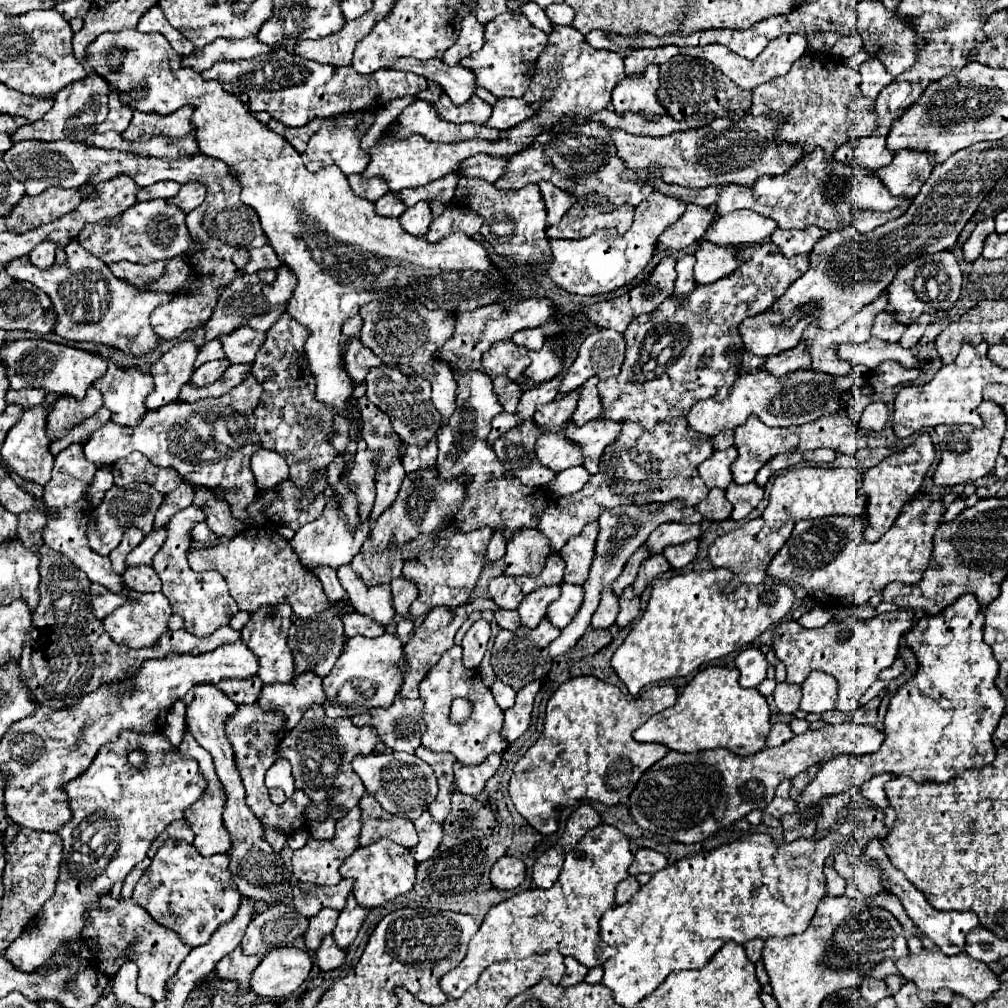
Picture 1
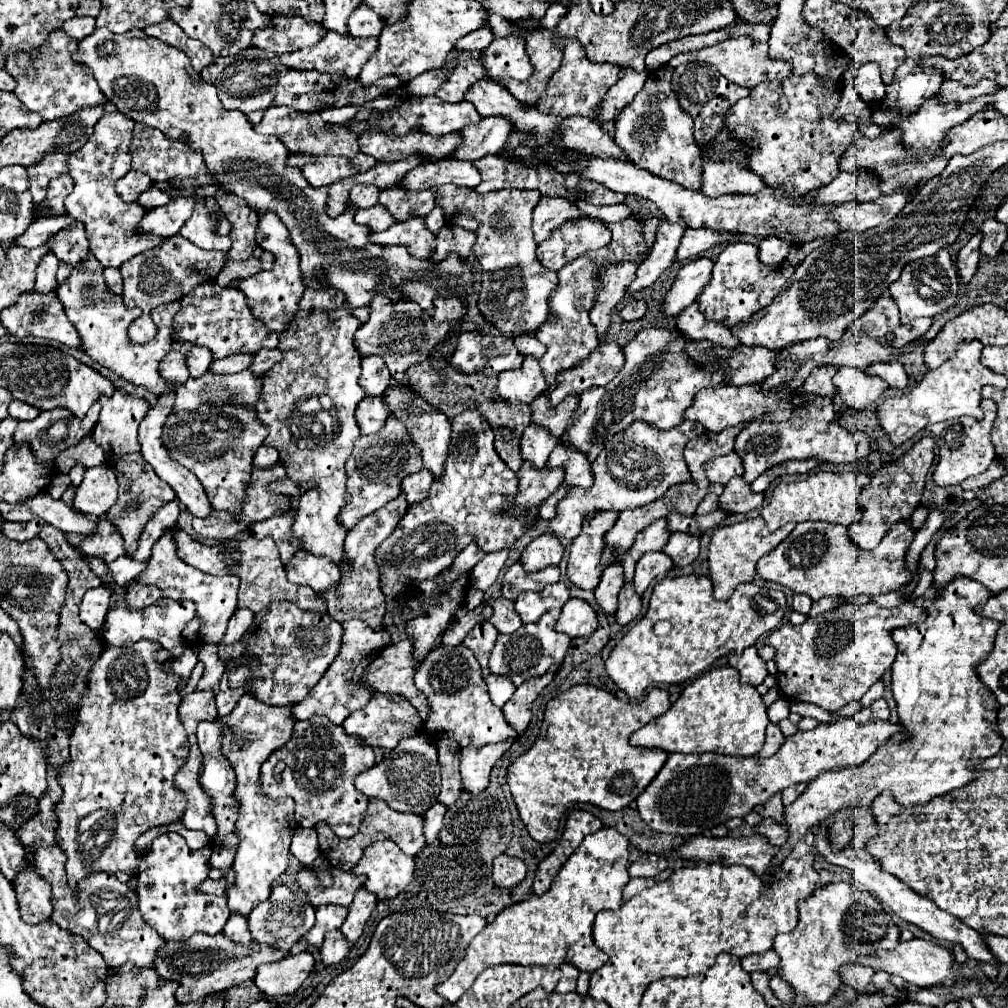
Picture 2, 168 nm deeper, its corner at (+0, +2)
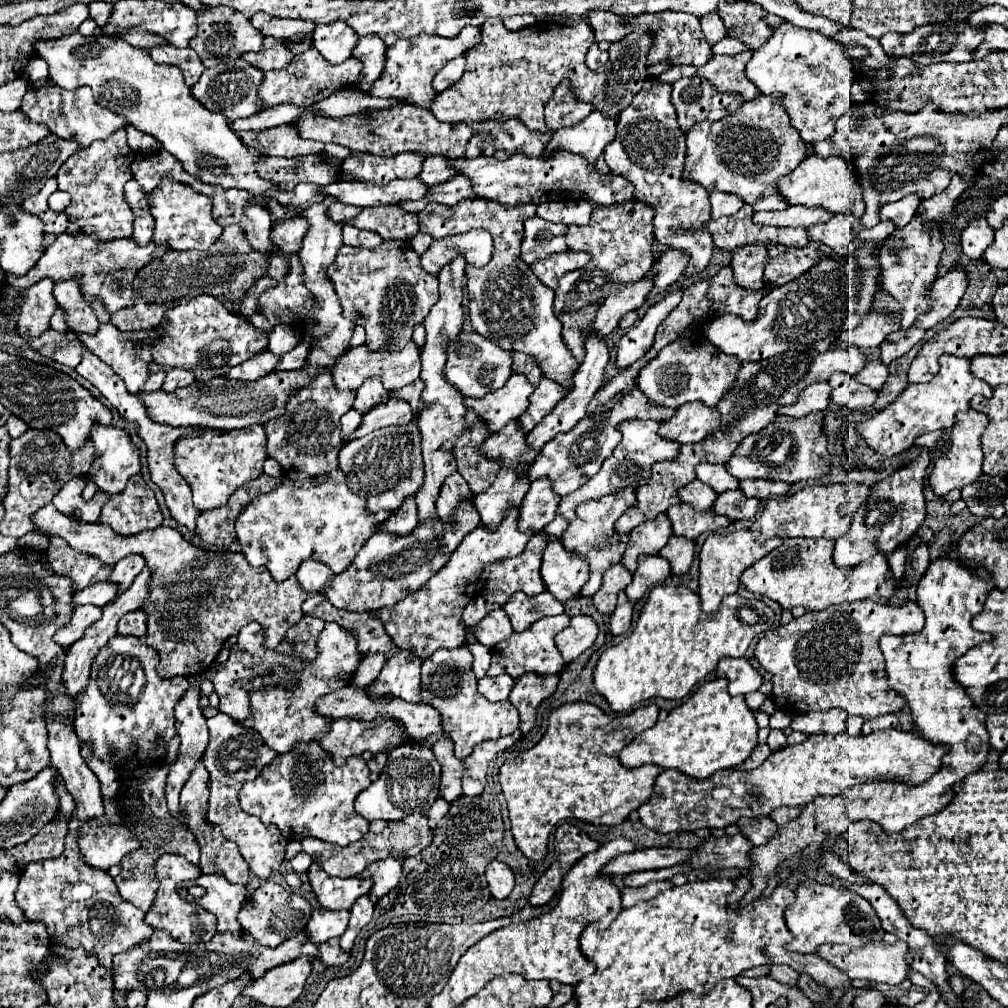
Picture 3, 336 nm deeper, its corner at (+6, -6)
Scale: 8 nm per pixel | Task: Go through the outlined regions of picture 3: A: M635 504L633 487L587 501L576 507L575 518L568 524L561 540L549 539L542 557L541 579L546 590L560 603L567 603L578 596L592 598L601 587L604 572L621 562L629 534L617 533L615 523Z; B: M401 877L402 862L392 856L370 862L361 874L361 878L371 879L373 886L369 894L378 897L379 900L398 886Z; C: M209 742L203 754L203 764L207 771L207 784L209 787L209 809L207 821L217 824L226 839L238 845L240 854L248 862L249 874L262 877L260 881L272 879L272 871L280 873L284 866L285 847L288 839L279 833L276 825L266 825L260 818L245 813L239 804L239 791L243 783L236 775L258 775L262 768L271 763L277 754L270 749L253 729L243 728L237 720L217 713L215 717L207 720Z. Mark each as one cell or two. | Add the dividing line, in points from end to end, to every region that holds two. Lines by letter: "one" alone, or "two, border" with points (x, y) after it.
A: two, border (561, 540), (567, 549), (581, 554), (588, 564), (588, 577), (581, 587), (581, 595)
B: one
C: one

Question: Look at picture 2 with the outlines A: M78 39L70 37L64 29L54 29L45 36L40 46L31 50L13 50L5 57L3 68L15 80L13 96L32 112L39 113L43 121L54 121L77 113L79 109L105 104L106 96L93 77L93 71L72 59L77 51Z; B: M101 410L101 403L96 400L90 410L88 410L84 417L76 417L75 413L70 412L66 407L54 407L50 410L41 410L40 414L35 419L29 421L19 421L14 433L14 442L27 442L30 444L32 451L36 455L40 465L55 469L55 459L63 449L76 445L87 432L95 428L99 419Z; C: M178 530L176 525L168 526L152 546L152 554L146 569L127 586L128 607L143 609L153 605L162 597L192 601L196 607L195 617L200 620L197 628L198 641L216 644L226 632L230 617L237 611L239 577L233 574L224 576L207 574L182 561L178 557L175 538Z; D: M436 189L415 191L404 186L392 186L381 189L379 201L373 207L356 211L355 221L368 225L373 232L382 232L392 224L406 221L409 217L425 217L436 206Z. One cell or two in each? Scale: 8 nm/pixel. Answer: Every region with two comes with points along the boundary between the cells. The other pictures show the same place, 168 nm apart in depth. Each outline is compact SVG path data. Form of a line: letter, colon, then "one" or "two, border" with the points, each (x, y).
A: one
B: one
C: two, border (133, 581), (137, 580), (155, 584), (161, 590), (163, 596)
D: two, border (378, 203), (391, 214), (395, 221)

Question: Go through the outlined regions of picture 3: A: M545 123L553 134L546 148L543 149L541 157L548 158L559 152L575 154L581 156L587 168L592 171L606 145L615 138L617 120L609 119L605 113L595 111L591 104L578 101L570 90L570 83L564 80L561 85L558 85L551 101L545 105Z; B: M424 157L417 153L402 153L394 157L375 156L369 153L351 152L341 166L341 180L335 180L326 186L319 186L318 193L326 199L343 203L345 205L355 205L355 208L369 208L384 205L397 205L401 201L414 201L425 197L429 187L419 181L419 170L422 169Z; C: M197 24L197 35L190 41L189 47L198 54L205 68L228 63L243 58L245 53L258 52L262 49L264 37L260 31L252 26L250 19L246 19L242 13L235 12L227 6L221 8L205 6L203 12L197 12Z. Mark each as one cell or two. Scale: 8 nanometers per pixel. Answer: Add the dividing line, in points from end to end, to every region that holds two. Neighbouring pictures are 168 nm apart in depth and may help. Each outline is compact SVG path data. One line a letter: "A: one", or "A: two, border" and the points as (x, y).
A: two, border (593, 110), (577, 123), (571, 126), (560, 127), (553, 132)
B: two, border (416, 178), (393, 179), (386, 184), (342, 179)
C: one

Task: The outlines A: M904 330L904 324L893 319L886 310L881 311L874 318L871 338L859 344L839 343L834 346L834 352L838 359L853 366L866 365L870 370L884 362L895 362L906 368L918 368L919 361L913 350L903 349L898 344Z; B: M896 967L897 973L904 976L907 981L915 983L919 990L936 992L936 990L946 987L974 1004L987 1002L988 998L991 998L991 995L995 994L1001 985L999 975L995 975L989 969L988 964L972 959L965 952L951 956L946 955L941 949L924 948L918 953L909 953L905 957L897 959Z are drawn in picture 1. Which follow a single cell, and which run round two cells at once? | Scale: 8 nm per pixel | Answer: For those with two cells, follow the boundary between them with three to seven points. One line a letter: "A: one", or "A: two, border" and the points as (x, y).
A: two, border (871, 337), (875, 336), (888, 342), (897, 342)
B: one

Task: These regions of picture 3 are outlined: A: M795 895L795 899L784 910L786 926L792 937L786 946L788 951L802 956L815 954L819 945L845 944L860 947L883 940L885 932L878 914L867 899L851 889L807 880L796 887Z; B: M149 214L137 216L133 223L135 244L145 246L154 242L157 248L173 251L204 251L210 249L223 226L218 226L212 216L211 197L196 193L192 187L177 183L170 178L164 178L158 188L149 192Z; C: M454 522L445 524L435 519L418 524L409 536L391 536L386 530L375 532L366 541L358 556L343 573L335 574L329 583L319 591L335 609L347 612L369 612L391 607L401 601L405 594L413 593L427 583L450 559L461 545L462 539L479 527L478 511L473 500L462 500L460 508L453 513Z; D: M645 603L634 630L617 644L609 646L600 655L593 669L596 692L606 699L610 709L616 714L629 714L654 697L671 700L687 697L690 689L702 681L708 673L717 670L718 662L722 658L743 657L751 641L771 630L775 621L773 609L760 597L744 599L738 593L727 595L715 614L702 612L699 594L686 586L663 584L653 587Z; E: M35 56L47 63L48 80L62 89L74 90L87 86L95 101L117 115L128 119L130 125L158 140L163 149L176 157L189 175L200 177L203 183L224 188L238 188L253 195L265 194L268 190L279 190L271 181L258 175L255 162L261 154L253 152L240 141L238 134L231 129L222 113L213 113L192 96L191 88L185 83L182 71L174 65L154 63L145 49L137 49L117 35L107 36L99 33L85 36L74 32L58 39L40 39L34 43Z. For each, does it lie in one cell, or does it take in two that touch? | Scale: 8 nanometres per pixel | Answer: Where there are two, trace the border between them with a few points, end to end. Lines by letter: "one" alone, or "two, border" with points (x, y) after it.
A: one
B: two, border (149, 213), (154, 221), (153, 241)
C: one
D: one
E: one

